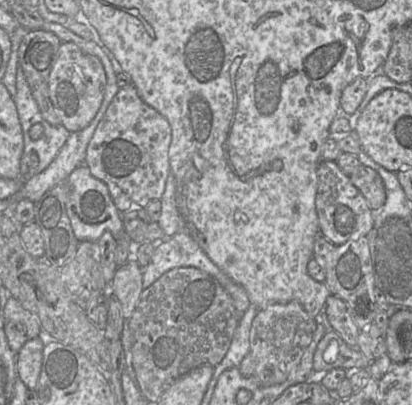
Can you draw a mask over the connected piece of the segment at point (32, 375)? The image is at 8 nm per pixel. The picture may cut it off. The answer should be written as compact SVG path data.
M35 337L27 341L17 353L16 370L21 381L29 389L35 389L37 386L44 346L44 342L39 337Z

